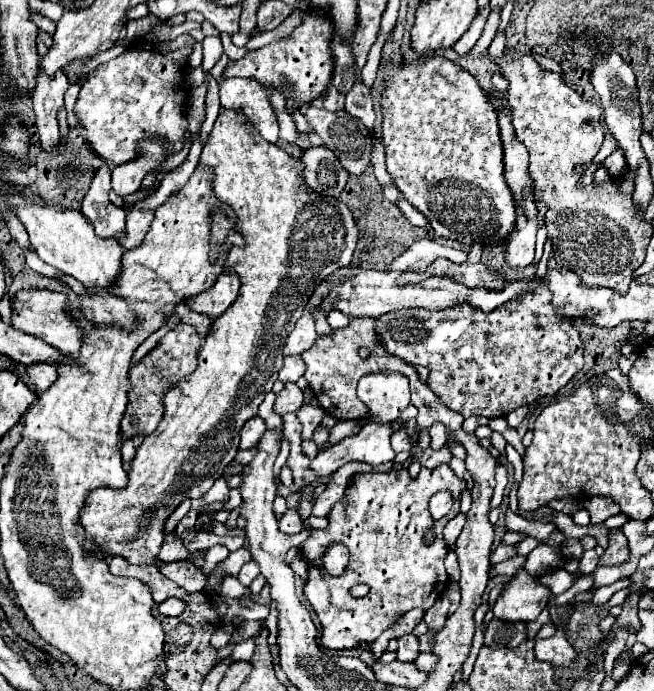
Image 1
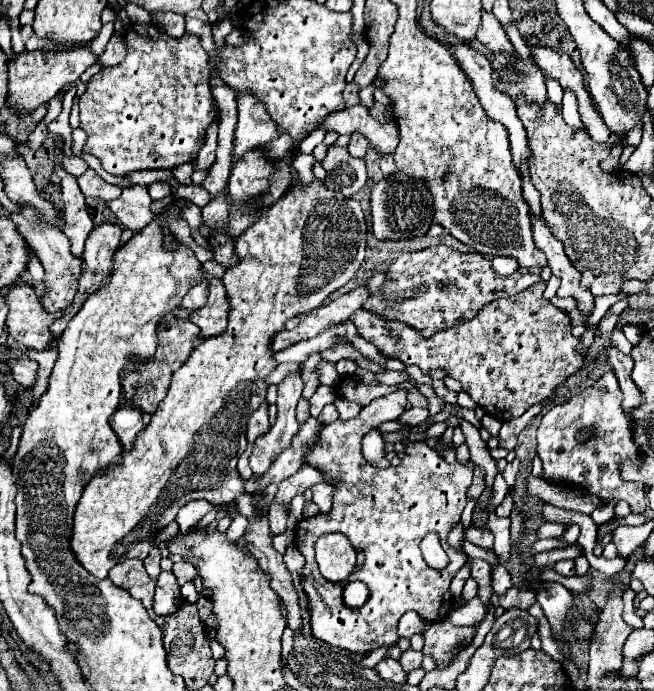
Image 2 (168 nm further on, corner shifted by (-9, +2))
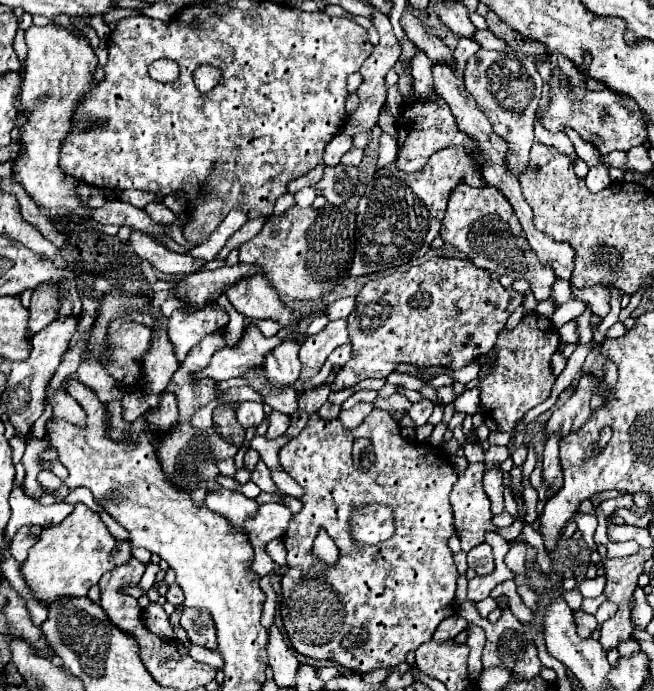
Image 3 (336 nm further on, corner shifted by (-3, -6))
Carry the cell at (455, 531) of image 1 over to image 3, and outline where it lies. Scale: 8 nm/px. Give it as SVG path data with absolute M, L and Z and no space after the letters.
M482 542L476 548L472 548L468 554L468 566L476 570L478 576L488 576L494 572L494 558L492 558L492 548Z

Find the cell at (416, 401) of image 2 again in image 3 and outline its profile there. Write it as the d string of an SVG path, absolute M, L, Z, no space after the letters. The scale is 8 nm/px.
M392 394L390 398L376 398L374 400L374 408L380 408L380 410L388 410L388 412L408 412L410 410L410 400L402 394Z

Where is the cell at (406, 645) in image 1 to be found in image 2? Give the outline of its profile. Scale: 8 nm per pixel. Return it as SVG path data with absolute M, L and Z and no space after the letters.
M412 648L406 650L402 654L402 658L400 658L400 664L402 664L404 672L412 672L412 670L420 668L420 664L422 664L422 652L414 652Z

